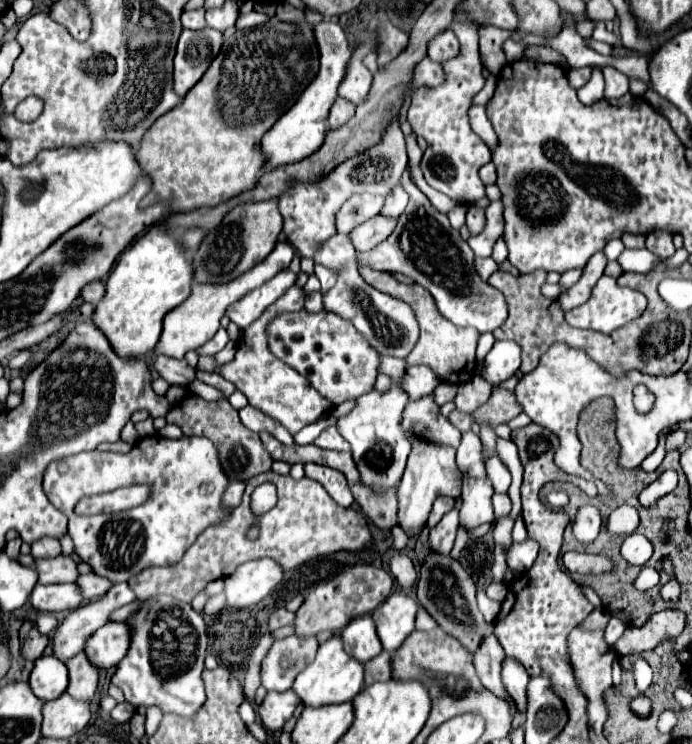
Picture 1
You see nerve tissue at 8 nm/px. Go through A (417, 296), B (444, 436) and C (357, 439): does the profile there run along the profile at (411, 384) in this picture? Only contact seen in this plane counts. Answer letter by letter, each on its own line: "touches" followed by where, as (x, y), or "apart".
A: touches (427, 367)
B: touches (420, 397)
C: touches (402, 390)

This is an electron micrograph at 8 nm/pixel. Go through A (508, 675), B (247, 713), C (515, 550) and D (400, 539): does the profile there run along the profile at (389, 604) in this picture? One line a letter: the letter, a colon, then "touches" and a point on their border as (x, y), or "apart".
A: apart
B: apart
C: apart
D: apart

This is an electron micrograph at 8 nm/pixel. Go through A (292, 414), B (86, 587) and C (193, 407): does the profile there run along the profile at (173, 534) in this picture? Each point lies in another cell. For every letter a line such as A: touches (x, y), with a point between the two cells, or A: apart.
A: apart
B: touches (103, 577)
C: touches (216, 452)

